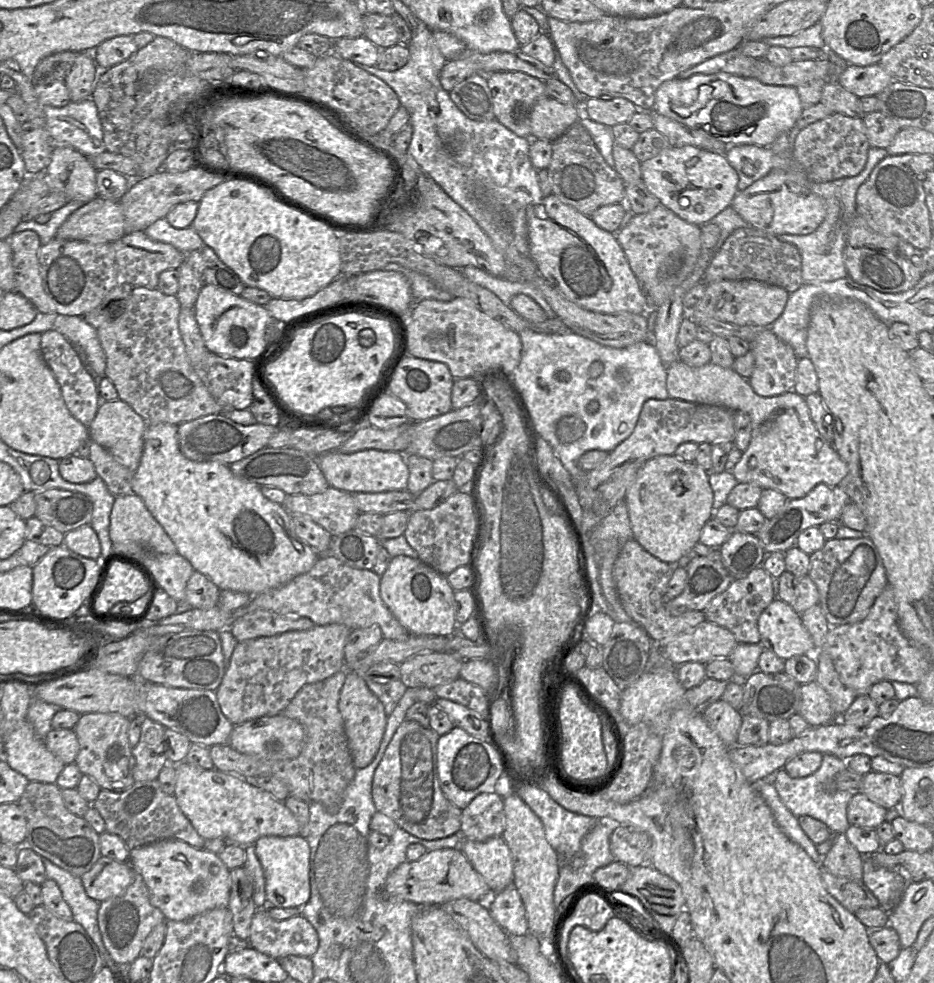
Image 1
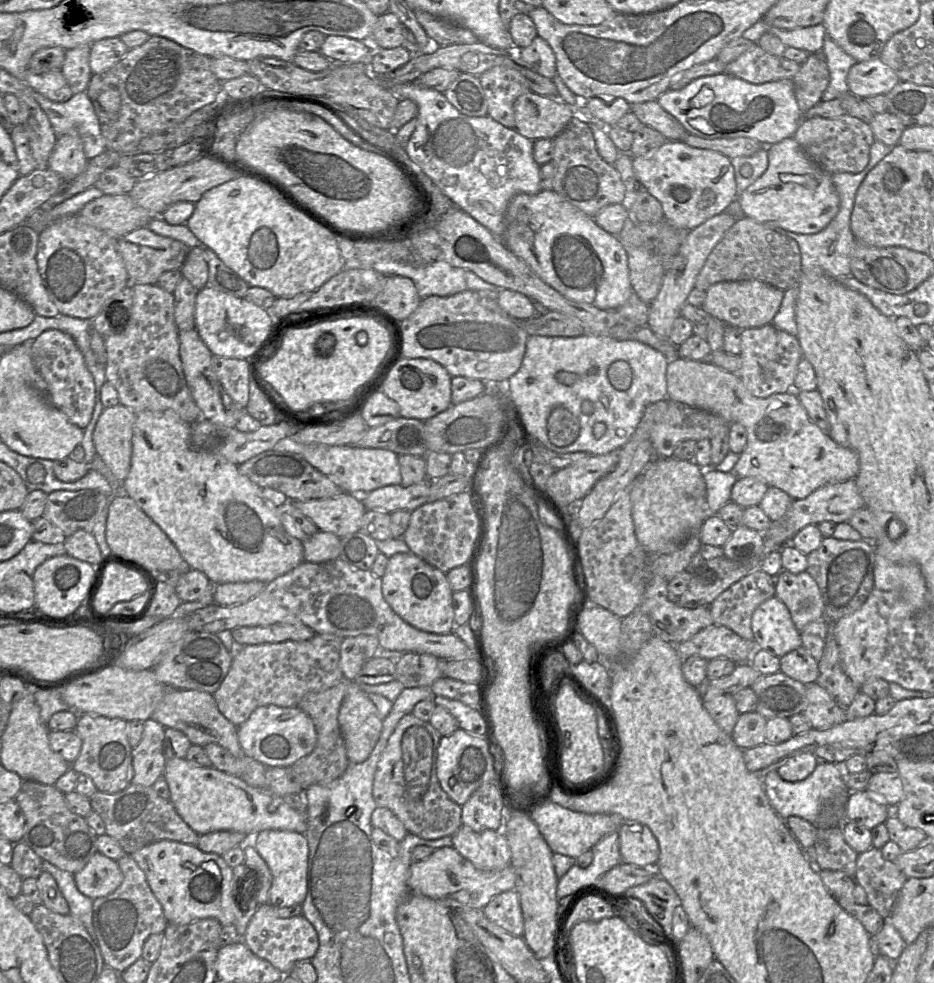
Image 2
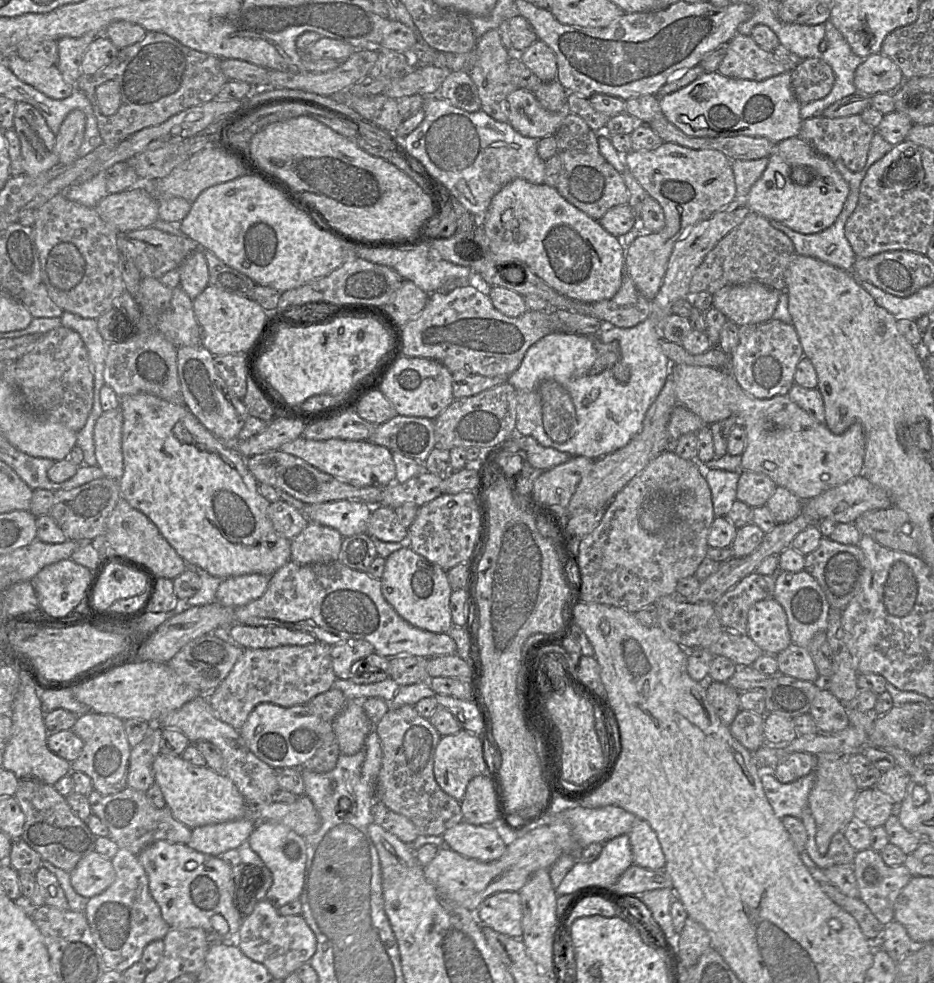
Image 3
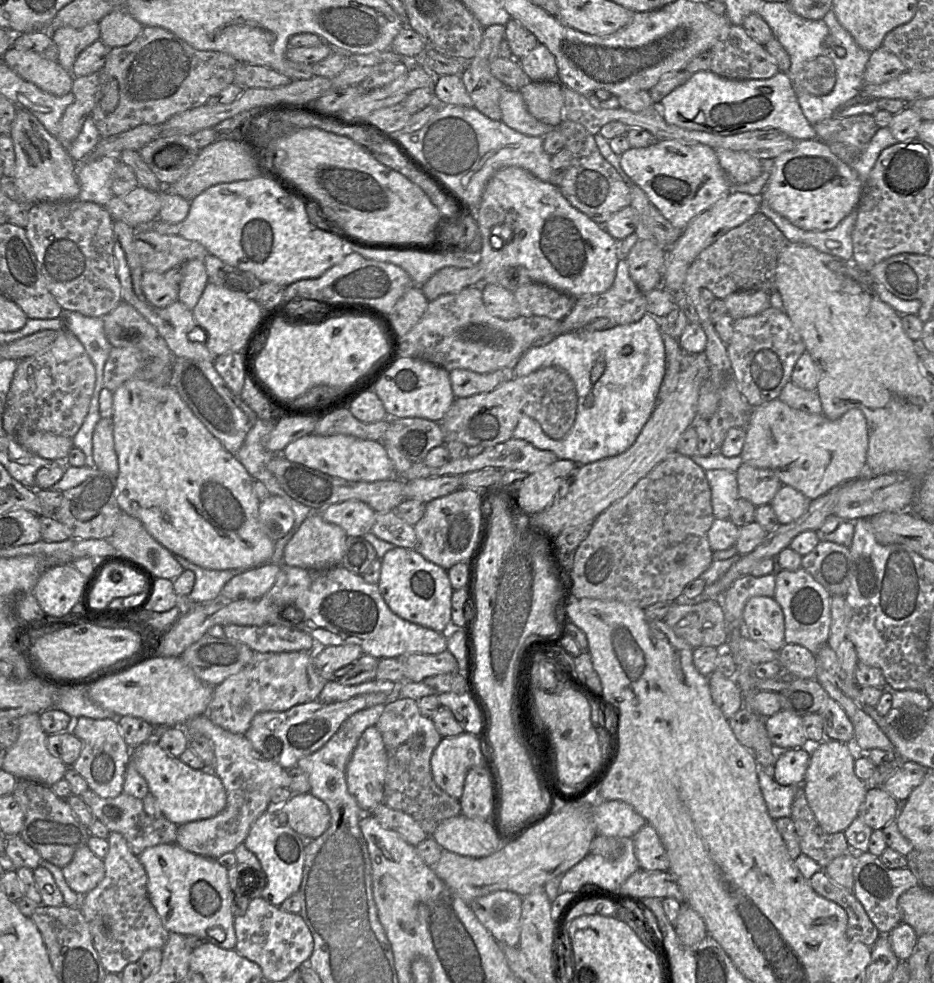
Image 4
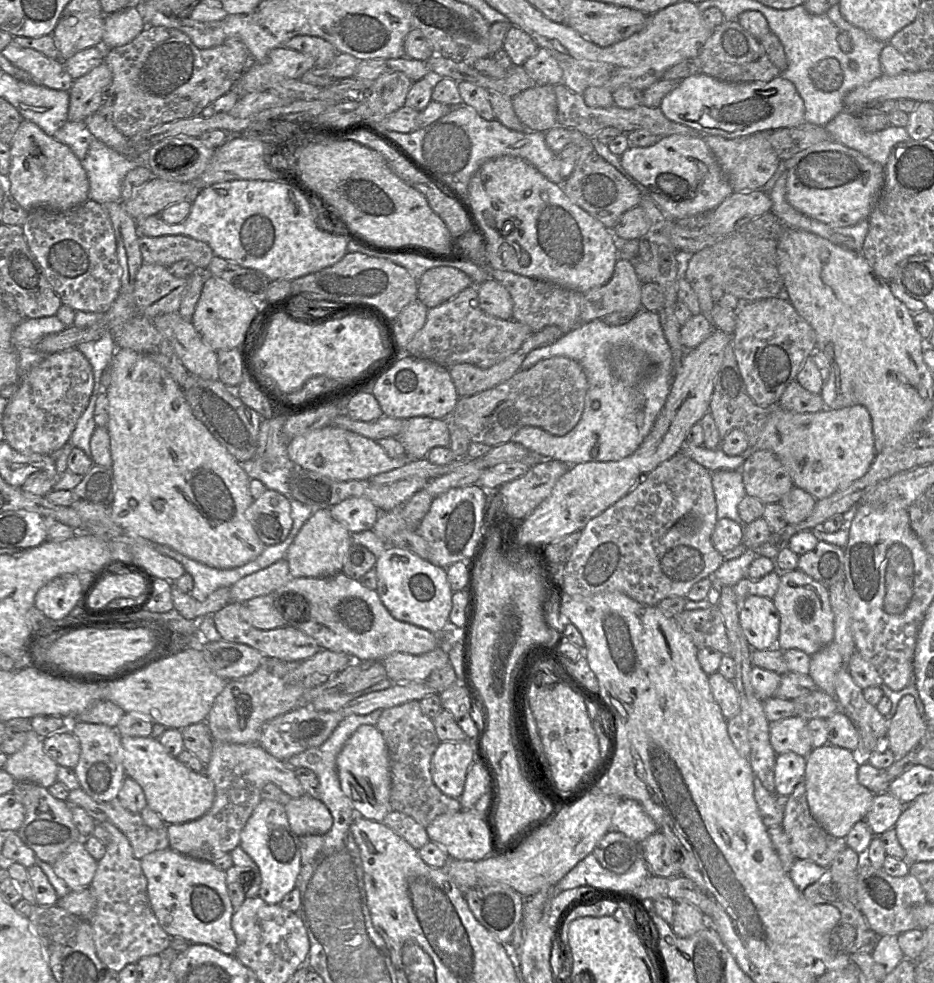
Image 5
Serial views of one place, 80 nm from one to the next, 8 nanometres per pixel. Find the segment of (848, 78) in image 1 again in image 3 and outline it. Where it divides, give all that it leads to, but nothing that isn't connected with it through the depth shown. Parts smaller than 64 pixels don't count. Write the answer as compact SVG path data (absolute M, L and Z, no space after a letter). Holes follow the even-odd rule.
M882 53L872 54L855 71L855 94L892 94L904 80L900 68L890 58Z

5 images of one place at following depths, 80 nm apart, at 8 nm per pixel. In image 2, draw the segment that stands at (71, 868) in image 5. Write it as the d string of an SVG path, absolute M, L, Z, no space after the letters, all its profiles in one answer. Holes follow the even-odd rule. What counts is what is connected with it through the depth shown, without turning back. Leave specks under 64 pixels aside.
M96 852L87 865L74 874L78 890L91 899L113 893L123 882L117 861Z

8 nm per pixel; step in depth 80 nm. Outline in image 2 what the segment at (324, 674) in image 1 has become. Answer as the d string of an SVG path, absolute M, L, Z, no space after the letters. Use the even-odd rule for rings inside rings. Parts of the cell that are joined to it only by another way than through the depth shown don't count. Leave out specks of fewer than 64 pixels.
M315 634L306 641L285 641L237 647L233 653L232 664L220 687L213 693L219 711L239 727L259 706L276 705L296 707L302 697L309 692L321 692L343 680L339 665L342 639L331 634Z

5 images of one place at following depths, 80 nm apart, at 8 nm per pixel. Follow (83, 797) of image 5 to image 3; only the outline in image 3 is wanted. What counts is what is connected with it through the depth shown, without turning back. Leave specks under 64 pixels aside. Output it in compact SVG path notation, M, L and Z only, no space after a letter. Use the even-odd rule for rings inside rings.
M127 786L123 791L112 795L102 795L93 790L87 798L92 814L107 826L109 837L119 848L127 849L134 855L159 840L187 845L191 839L192 829L175 819L167 806L161 809L154 807L144 792Z

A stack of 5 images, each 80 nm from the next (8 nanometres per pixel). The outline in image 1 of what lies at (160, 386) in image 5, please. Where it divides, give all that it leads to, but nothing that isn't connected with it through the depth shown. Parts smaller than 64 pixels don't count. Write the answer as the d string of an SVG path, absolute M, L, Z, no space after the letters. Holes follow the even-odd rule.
M169 423L147 424L143 436L144 447L142 457L132 479L133 493L141 497L147 509L164 528L165 532L175 544L177 553L187 559L195 571L209 578L220 590L243 592L252 596L281 587L292 581L295 577L308 572L317 562L319 554L303 539L297 536L293 528L291 514L287 512L283 505L275 503L263 496L260 490L261 486L237 478L231 472L230 465L215 461L197 462L185 457L179 447L177 436L178 426Z

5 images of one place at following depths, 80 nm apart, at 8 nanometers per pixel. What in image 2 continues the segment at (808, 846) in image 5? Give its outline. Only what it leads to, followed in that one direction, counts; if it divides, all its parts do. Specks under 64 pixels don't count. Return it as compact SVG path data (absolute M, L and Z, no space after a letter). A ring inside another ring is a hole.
M842 825L818 830L814 847L816 869L843 871L854 877L858 853L845 841Z

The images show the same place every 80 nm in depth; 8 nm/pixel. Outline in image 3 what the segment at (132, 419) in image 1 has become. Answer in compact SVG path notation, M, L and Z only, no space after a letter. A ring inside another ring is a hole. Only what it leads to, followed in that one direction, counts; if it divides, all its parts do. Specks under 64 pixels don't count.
M120 407L103 411L94 426L97 464L104 475L118 481L123 475L122 453L123 415Z

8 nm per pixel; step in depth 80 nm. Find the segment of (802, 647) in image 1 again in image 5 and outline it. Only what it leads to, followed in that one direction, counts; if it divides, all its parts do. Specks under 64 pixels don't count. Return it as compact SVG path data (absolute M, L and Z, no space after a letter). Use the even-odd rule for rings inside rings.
M748 596L739 603L739 624L752 650L777 648L779 623L772 599Z

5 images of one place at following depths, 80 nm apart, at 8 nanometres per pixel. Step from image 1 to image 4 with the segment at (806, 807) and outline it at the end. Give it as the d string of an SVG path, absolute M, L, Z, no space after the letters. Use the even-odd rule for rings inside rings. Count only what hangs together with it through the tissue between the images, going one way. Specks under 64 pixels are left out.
M761 769L758 781L770 817L773 820L790 817L793 800L802 785L782 786L774 780L770 771Z

